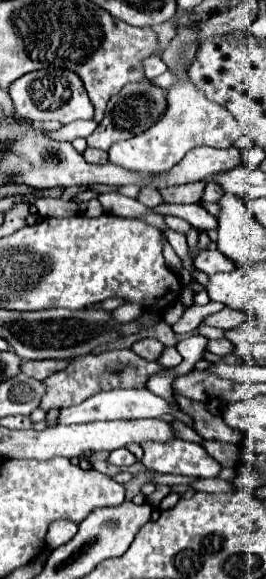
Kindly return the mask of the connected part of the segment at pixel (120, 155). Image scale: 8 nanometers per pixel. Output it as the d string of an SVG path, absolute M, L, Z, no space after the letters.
M188 79L174 85L166 93L168 109L160 117L156 125L152 125L146 133L136 135L126 141L118 141L108 149L110 161L130 171L148 171L148 173L164 173L172 169L190 149L206 145L206 147L230 147L240 137L240 127L236 119L220 105L210 103L200 89L196 89Z

